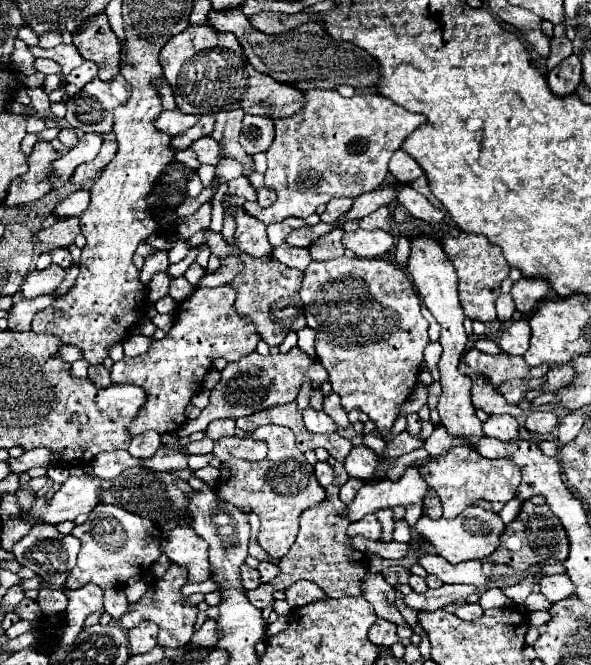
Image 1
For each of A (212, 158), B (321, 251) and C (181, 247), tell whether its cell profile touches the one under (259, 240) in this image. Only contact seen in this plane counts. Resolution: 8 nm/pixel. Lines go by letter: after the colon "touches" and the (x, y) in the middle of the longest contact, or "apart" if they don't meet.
A: apart
B: apart
C: apart

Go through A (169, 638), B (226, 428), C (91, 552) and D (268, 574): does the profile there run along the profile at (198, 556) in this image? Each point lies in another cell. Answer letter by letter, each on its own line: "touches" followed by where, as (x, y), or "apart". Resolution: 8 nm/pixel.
A: touches (183, 567)
B: apart
C: touches (160, 543)
D: apart

